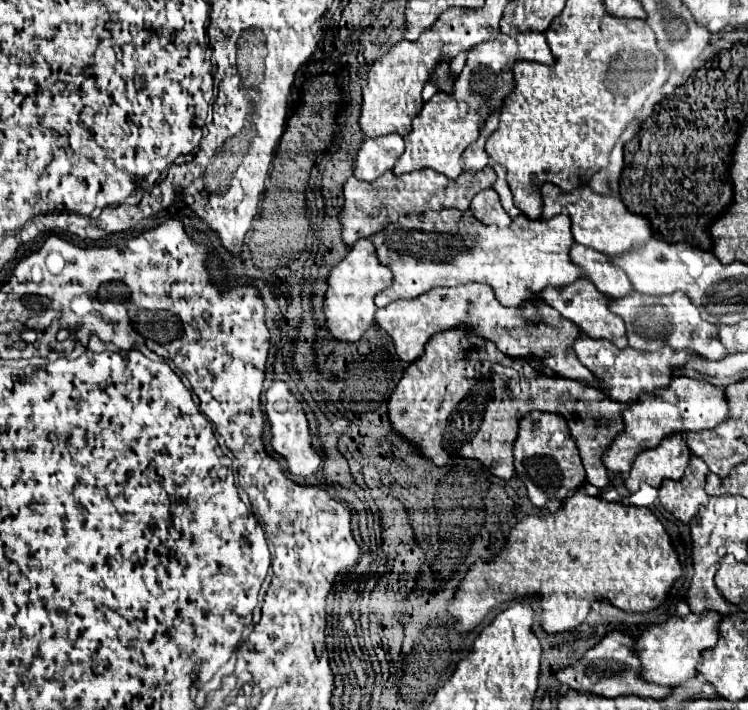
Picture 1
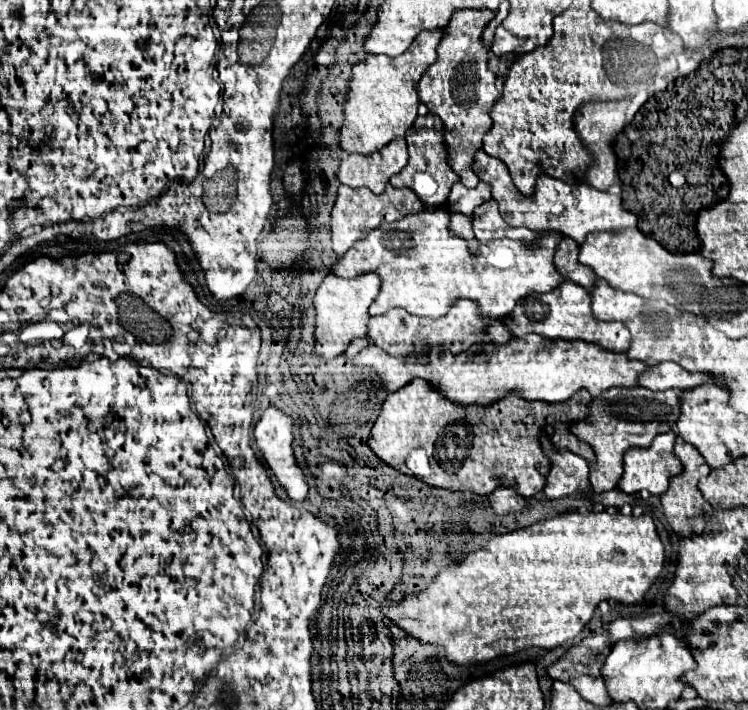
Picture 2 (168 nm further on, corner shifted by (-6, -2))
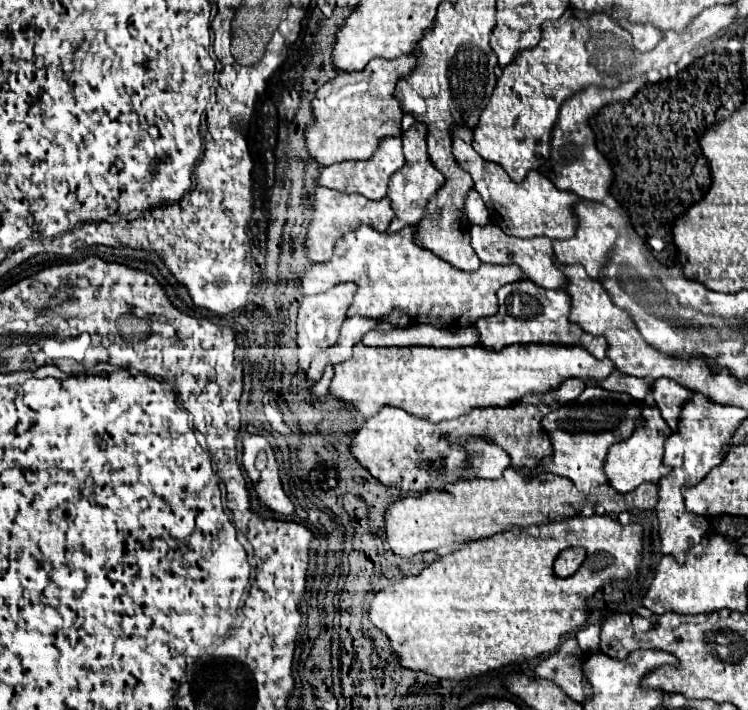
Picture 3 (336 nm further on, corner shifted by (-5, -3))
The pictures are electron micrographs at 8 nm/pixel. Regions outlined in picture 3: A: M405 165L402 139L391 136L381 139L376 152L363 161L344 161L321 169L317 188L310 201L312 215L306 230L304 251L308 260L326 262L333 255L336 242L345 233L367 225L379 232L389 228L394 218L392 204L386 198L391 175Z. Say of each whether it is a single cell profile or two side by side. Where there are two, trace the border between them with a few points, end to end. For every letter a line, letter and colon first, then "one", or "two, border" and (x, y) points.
A: two, border (318, 186), (337, 189), (347, 193), (359, 193), (373, 200), (385, 198)

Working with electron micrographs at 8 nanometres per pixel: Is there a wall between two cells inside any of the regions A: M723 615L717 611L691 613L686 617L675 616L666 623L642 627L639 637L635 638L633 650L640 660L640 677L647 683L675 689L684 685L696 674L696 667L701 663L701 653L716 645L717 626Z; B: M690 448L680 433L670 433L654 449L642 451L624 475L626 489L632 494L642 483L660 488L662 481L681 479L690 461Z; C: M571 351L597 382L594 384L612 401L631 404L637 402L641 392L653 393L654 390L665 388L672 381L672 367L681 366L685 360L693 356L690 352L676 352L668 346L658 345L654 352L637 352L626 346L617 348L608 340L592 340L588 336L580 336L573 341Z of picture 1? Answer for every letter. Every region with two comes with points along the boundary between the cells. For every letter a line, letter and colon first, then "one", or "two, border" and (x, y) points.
A: one
B: one
C: one

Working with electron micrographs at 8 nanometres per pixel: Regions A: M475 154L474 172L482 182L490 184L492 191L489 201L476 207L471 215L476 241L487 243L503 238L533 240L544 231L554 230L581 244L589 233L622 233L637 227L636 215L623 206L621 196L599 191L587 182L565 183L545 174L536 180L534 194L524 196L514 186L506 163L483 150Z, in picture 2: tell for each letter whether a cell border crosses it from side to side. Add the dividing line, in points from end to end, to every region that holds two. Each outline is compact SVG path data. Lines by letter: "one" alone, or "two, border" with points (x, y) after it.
A: two, border (490, 198), (497, 203), (501, 216), (511, 226), (523, 225), (537, 234)

